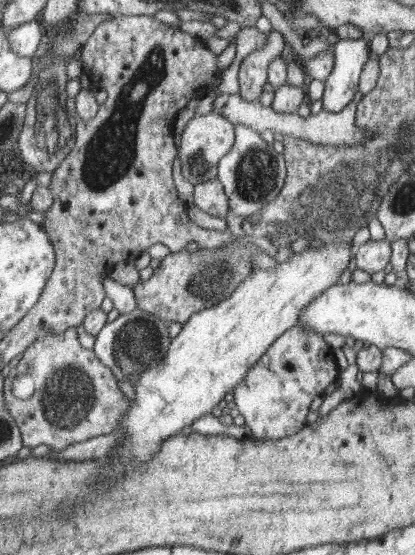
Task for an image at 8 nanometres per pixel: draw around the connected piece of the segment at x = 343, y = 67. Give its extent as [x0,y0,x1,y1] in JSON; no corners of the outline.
[322,35,371,113]

